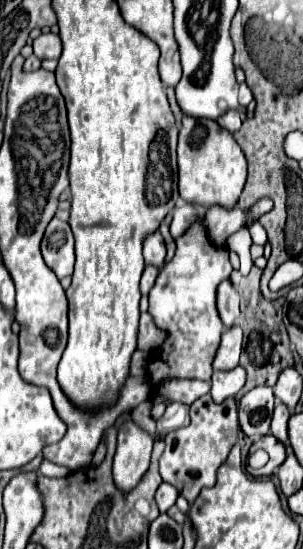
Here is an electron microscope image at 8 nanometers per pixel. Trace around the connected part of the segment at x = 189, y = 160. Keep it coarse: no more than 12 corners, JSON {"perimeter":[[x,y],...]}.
{"perimeter":[[183,116],[179,194],[237,204],[247,160],[215,120]]}

